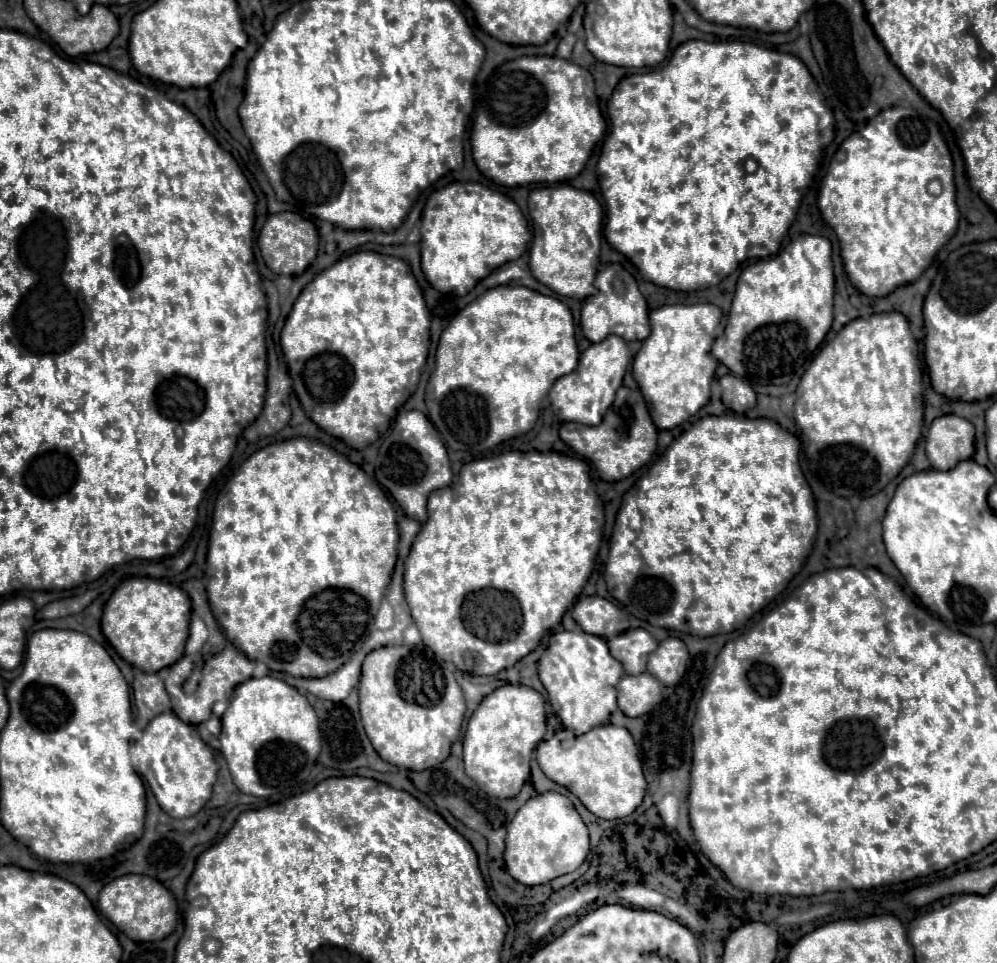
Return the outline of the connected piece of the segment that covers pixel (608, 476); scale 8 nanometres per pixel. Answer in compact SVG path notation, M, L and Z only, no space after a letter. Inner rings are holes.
M622 386L616 394L614 404L606 412L602 424L598 426L584 426L574 422L564 422L560 426L560 438L582 458L590 460L594 468L598 470L600 478L606 482L618 482L622 478L628 478L638 468L648 464L653 458L657 448L658 428L654 426L646 402L640 394L640 390L630 390Z

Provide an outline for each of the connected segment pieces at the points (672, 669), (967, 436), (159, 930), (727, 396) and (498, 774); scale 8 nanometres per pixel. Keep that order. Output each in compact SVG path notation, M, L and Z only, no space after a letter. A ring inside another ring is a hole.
M666 638L648 656L648 672L656 676L664 686L674 686L686 672L688 648L680 638Z
M954 414L932 422L926 436L926 456L934 470L950 470L974 454L974 426Z
M140 874L120 876L100 890L98 910L128 938L136 942L156 942L172 934L176 926L176 900L158 880Z
M726 374L720 378L720 388L722 402L736 414L744 414L756 406L756 392L752 390L750 384L746 384L746 380L734 374Z
M504 684L486 696L468 720L464 734L466 774L494 798L514 798L530 778L530 760L546 732L544 698L522 684Z

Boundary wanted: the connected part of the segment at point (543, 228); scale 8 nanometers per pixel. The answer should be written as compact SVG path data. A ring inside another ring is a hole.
M568 184L536 188L528 196L528 212L532 220L530 270L534 278L560 296L588 298L594 292L594 276L602 242L602 206L586 192Z

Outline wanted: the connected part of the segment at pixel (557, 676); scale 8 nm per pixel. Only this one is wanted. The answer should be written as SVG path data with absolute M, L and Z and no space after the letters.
M562 630L550 636L544 654L538 660L538 674L548 692L548 702L560 716L562 724L574 734L586 734L590 728L604 724L616 710L616 686L624 676L622 664L610 656L606 638L582 630Z

